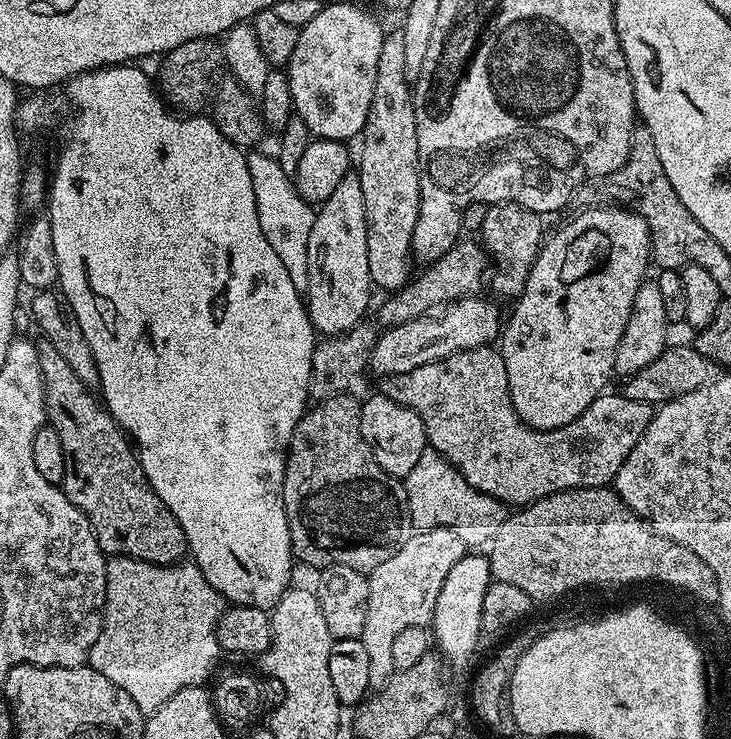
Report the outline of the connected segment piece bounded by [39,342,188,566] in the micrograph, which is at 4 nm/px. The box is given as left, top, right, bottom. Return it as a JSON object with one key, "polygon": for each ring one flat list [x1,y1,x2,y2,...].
{"polygon":[[44,342,39,345,39,349,46,420,50,428,52,424,51,431,55,439,62,442,63,463,68,464,68,473,64,476,64,484,62,483,64,495,71,504,83,510,84,516,92,523,92,529,96,532,96,541,105,557,129,556,151,564,179,565,188,552,186,534,178,518,170,514,162,498,158,498,158,494,150,486,140,465,140,457,124,429,117,424,116,419,101,403,97,393,82,382,78,382,78,374,74,374,74,370,66,366,62,354,58,354,54,346]]}

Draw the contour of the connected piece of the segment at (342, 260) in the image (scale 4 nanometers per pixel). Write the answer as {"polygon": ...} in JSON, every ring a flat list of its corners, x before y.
{"polygon":[[349,170,346,178,330,198,319,205,316,221,310,230,310,246,306,246,308,259,308,290,306,307,313,329,321,337,341,336,365,319,368,303,372,300,374,285,370,278,370,258,366,258,368,211,366,198,362,198,359,175]]}

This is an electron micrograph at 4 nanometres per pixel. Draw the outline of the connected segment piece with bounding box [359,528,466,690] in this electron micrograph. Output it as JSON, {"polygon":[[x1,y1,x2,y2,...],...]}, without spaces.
{"polygon":[[431,528,425,532,413,531,412,537,406,546,402,546,402,550,398,550,398,554,371,567,367,573,366,626,359,639,366,646,366,654,370,654,370,682,373,689,383,688,396,672,393,647,398,634,402,634,402,630,428,628,431,625,438,594,442,594,442,584,446,582,450,570,454,570,454,562,461,560,464,555,466,545,453,528]]}

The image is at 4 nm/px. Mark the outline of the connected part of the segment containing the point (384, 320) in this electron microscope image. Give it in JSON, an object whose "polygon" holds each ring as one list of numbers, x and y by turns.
{"polygon":[[457,242,453,248,446,250,442,258,431,261,424,273,417,275,407,286,393,291,389,300,380,304,380,309,374,317,375,323,381,329,391,328,393,324,410,322,419,316,429,315,433,311,432,292,436,292,437,305,452,304,455,300,462,300,466,296,475,296,481,291,480,283,485,283,486,273,490,268,490,257,479,243,464,244]]}

